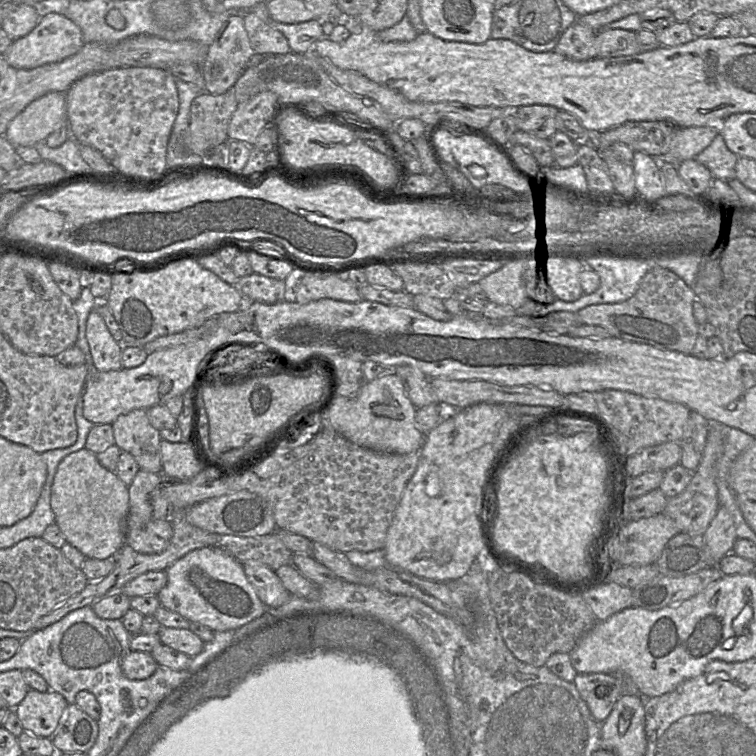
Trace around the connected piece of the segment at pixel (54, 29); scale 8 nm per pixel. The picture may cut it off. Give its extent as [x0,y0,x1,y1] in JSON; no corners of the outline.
[3,7,84,69]

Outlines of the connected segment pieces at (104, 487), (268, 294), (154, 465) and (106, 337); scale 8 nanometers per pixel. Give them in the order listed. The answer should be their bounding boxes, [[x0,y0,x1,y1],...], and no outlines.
[[51,448,130,559],[238,272,285,304],[113,409,162,473],[86,309,123,372]]

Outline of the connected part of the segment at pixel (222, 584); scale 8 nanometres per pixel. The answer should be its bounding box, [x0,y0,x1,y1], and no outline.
[157,546,265,632]

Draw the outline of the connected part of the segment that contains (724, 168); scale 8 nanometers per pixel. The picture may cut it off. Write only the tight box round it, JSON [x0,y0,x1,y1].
[695,133,738,181]

